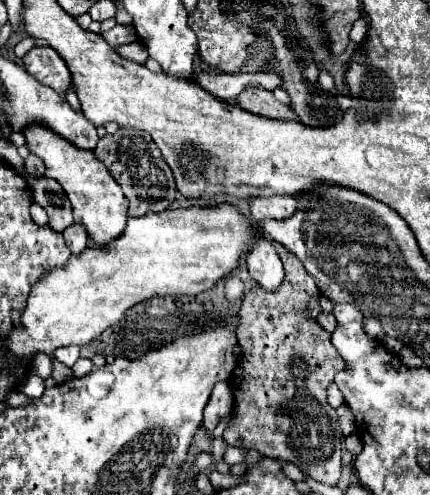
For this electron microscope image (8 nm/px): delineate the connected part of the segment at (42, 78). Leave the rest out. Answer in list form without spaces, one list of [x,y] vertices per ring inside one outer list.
[[[34,46],[22,58],[22,64],[40,84],[54,88],[62,98],[66,98],[68,88],[74,88],[72,74],[66,62],[50,46]]]

